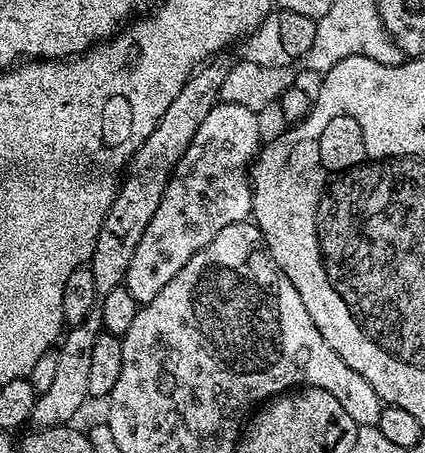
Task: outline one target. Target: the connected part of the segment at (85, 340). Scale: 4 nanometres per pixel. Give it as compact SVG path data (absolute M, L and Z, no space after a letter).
M95 309L85 322L69 327L63 338L56 344L57 368L55 381L51 381L51 389L40 392L35 401L35 409L31 420L34 428L63 427L74 422L73 418L81 411L81 406L91 399L87 384L91 370L91 348L95 346L97 336L102 334L101 312Z

